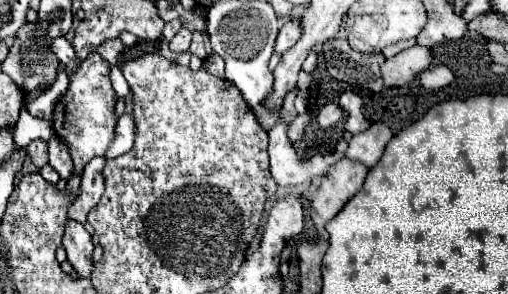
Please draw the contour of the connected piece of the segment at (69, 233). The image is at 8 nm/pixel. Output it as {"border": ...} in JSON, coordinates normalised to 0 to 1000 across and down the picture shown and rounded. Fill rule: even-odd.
{"border":[[[142,745],[130,752],[130,779],[126,779],[126,847],[134,861],[134,888],[142,895],[142,908],[150,915],[150,929],[157,942],[177,942],[181,922],[181,820],[177,820],[177,793],[165,779],[161,759],[150,759]]]}

